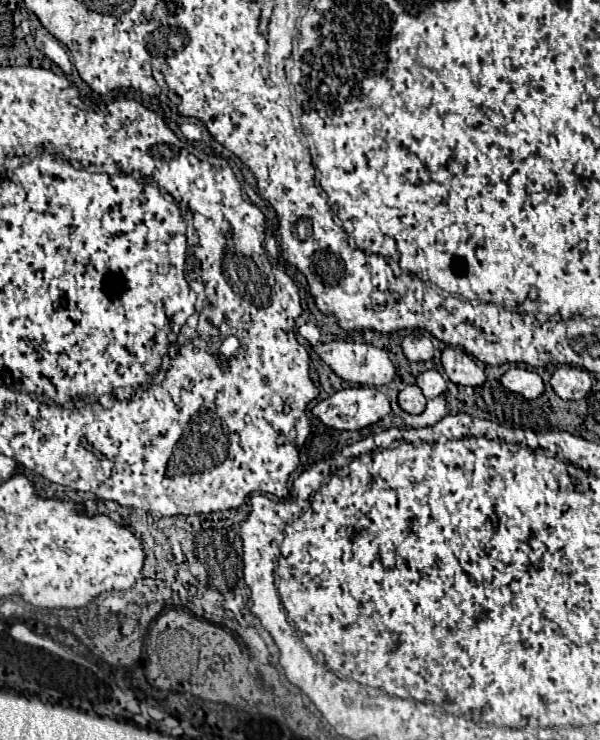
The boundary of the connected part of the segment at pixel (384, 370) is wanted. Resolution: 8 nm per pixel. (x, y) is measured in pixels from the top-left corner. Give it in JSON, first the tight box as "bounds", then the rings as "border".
{"bounds":[312,342,396,386],"border":[[[360,342],[316,344],[312,350],[332,368],[336,376],[352,384],[382,386],[394,380],[396,368],[380,348]]]}

